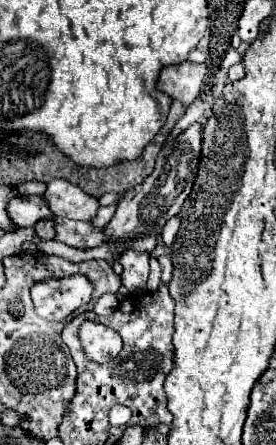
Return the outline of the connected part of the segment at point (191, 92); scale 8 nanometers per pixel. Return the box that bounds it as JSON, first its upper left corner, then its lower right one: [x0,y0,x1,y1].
[158,61,206,105]

